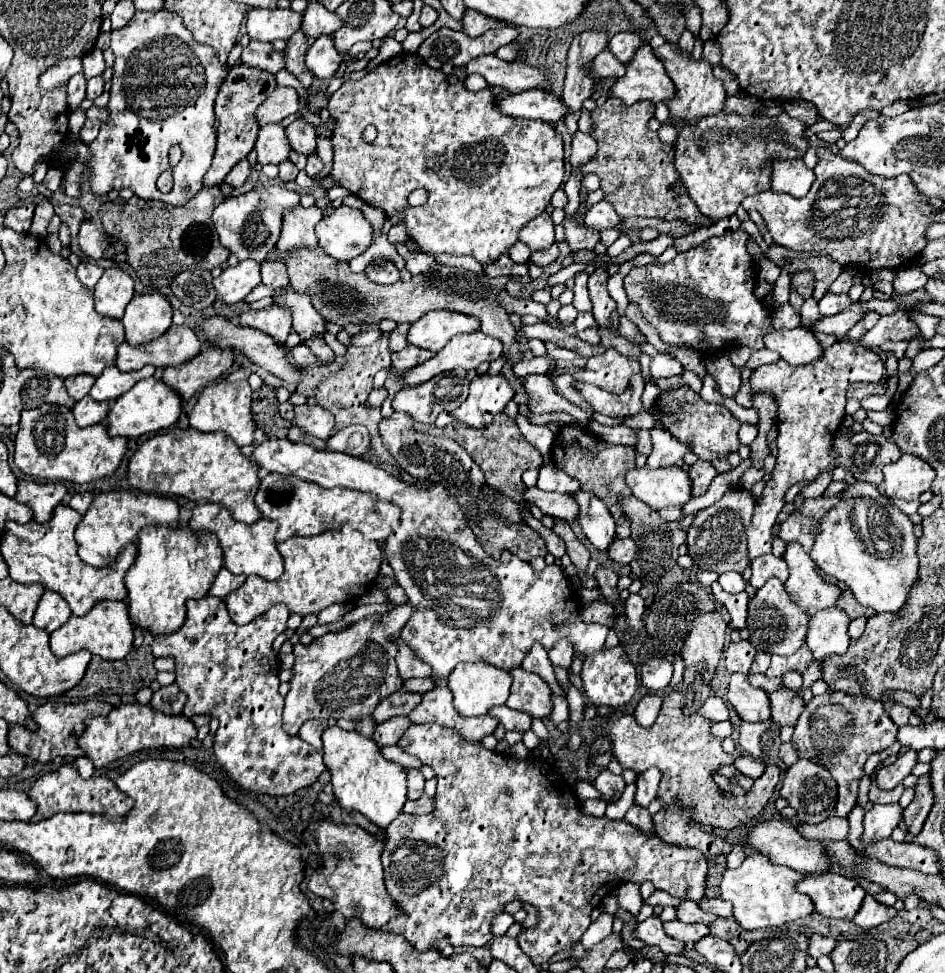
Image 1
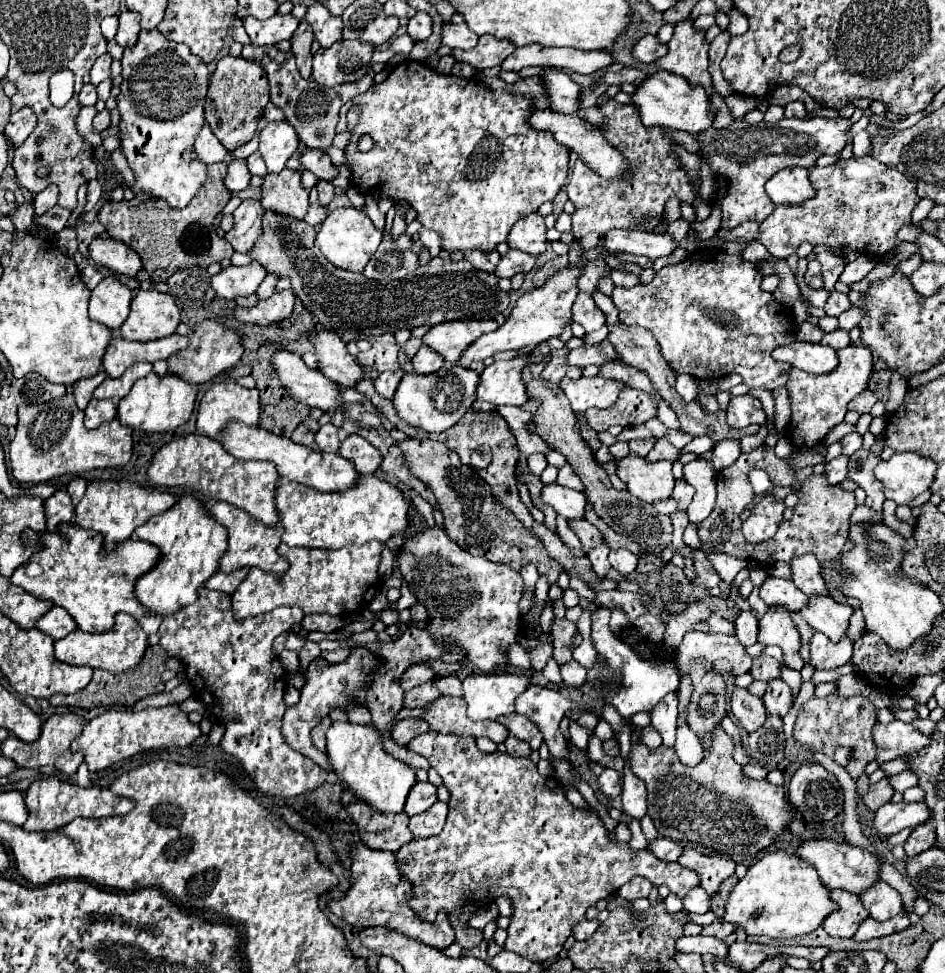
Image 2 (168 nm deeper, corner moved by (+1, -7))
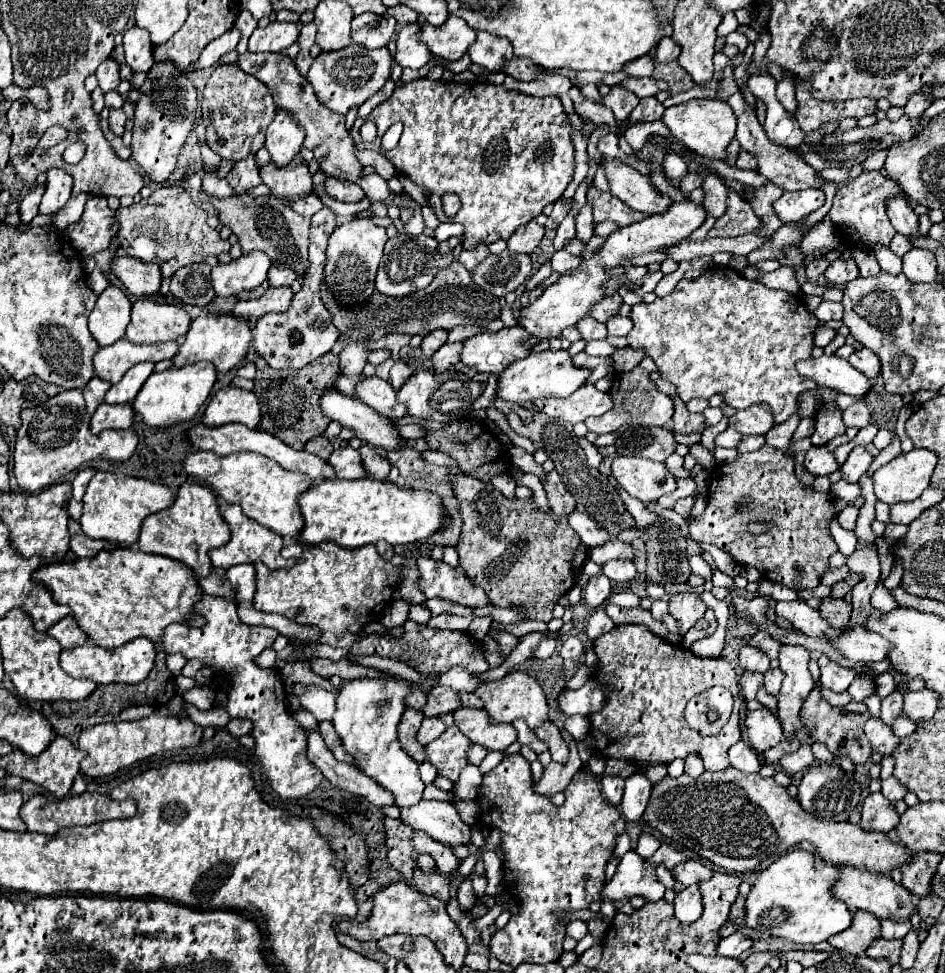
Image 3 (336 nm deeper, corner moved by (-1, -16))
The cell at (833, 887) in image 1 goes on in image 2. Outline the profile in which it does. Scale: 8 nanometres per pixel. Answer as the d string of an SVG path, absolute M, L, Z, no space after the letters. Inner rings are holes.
M829 891L829 897L839 905L837 911L829 913L823 921L823 929L831 937L853 937L859 923L869 915L861 905L861 899L847 891Z

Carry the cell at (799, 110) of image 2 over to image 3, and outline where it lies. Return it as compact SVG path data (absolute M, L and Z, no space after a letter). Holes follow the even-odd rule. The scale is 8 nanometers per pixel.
M783 68L783 78L777 82L777 100L785 106L787 112L795 112L795 84L793 84L793 74Z

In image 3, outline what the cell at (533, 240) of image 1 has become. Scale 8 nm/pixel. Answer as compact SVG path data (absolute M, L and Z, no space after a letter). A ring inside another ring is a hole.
M531 220L531 222L527 222L525 226L519 226L513 232L513 236L507 240L507 248L511 248L511 252L533 254L535 248L539 246L543 234L545 234L545 228Z

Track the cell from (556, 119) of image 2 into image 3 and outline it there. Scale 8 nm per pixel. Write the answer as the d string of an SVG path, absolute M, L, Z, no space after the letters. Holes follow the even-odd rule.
M605 160L603 168L611 186L611 194L629 204L633 210L657 216L671 208L673 200L667 194L661 194L651 180L639 174L635 168L623 164L621 160Z

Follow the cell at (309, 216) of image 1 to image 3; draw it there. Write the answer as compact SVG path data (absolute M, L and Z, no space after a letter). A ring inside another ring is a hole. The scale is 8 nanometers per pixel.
M297 154L291 164L285 164L283 168L275 168L271 160L261 168L261 178L263 184L267 184L273 194L287 204L287 200L295 200L301 194L311 192L311 172L309 166L305 164L303 156Z

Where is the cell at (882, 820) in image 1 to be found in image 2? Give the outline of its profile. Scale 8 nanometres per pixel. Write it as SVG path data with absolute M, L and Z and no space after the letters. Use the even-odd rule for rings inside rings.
M885 803L875 811L873 827L881 837L889 837L905 827L913 829L929 817L929 807L925 803Z

